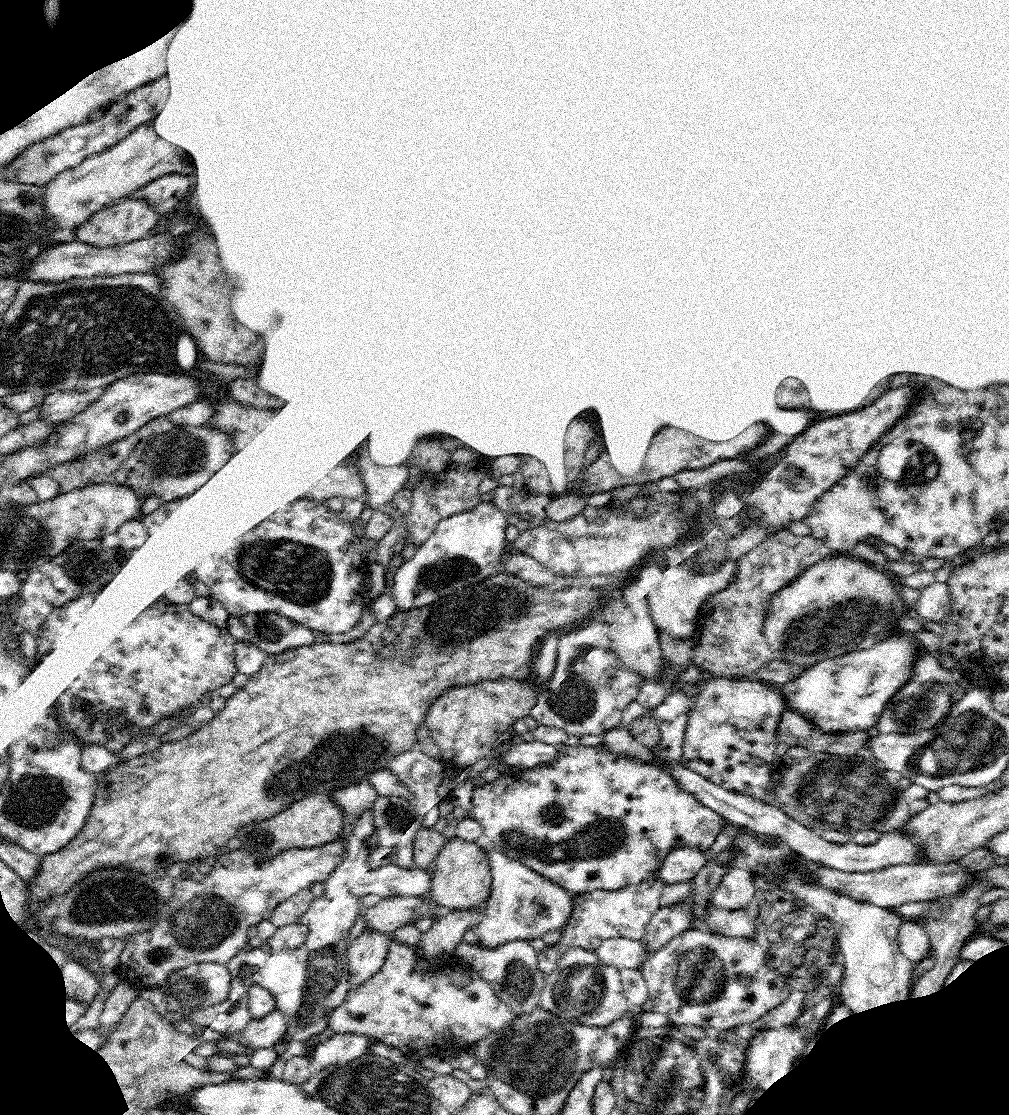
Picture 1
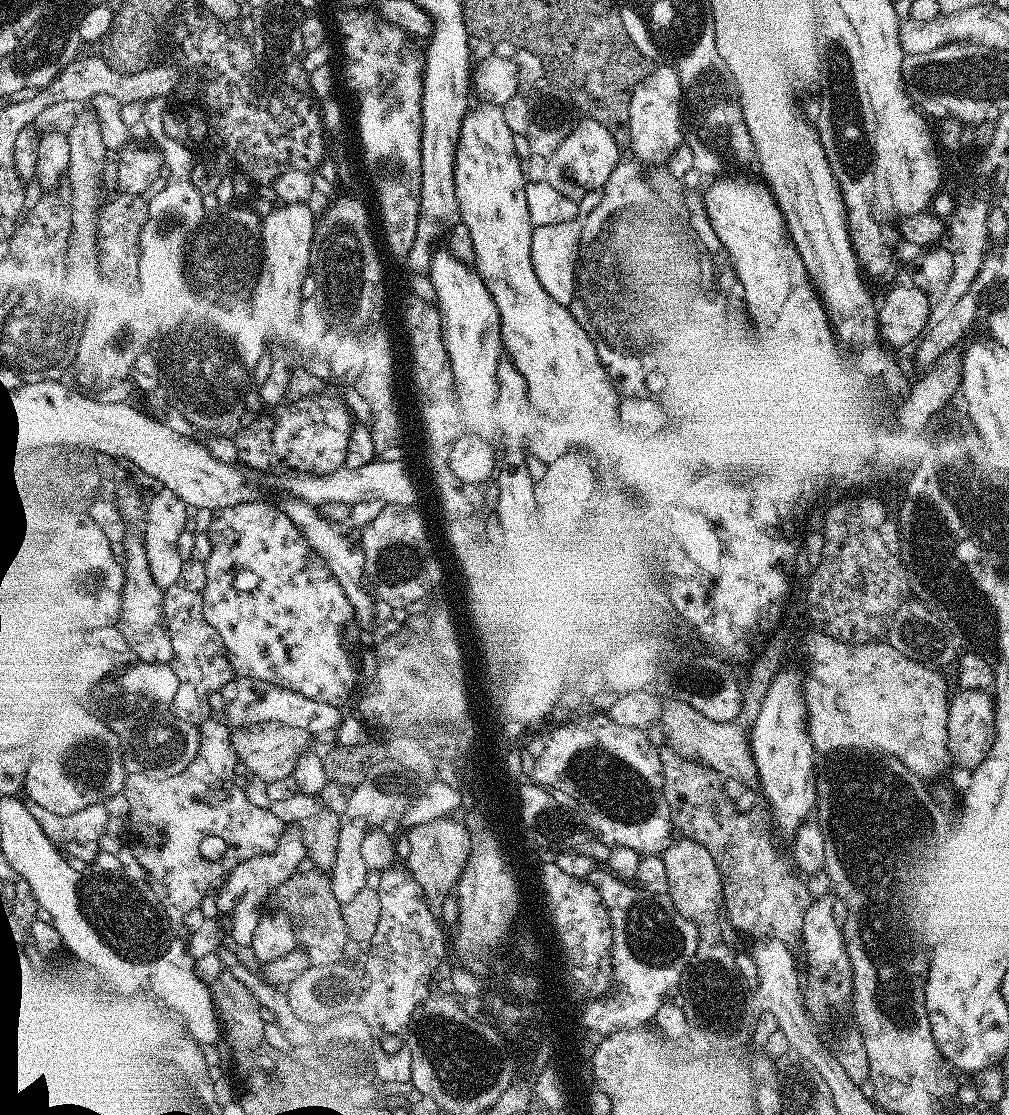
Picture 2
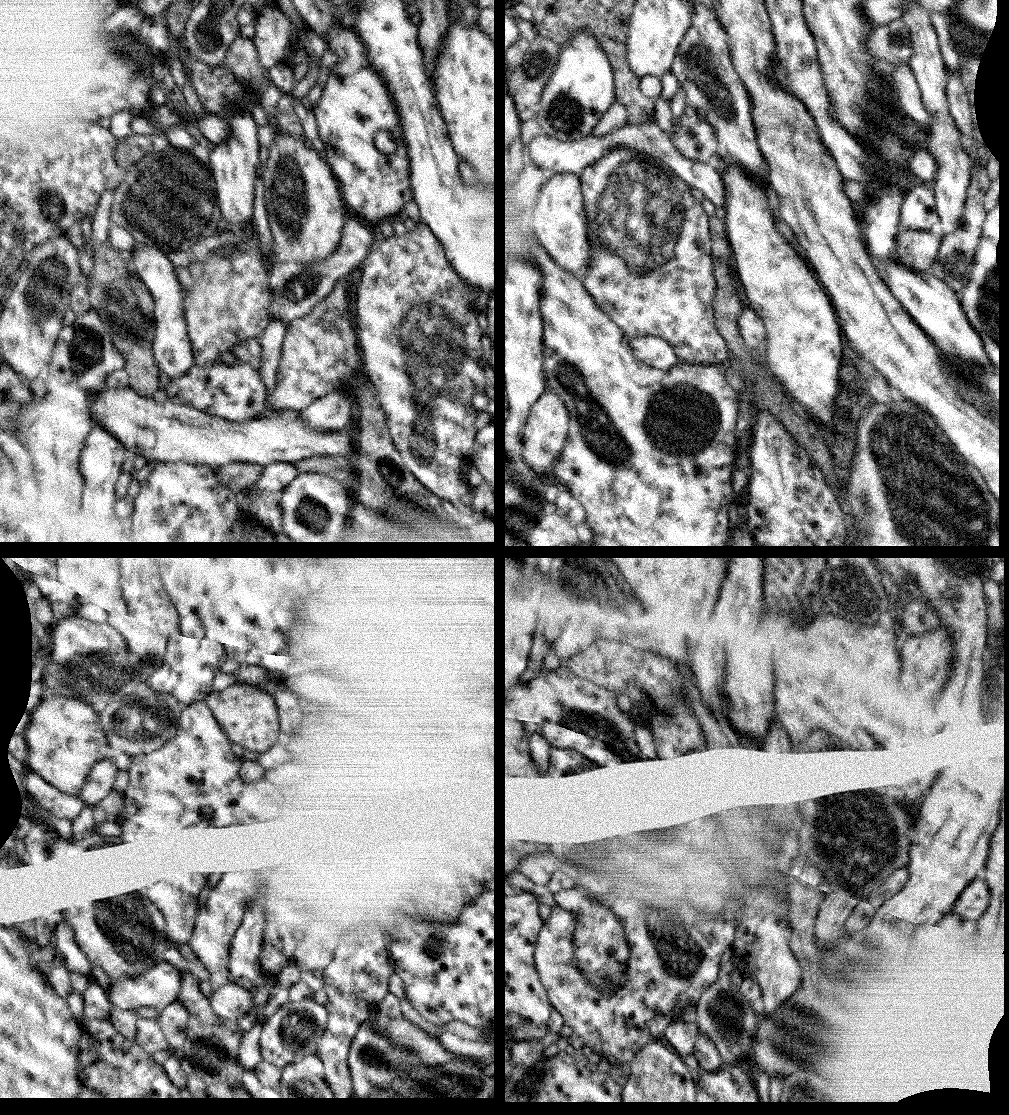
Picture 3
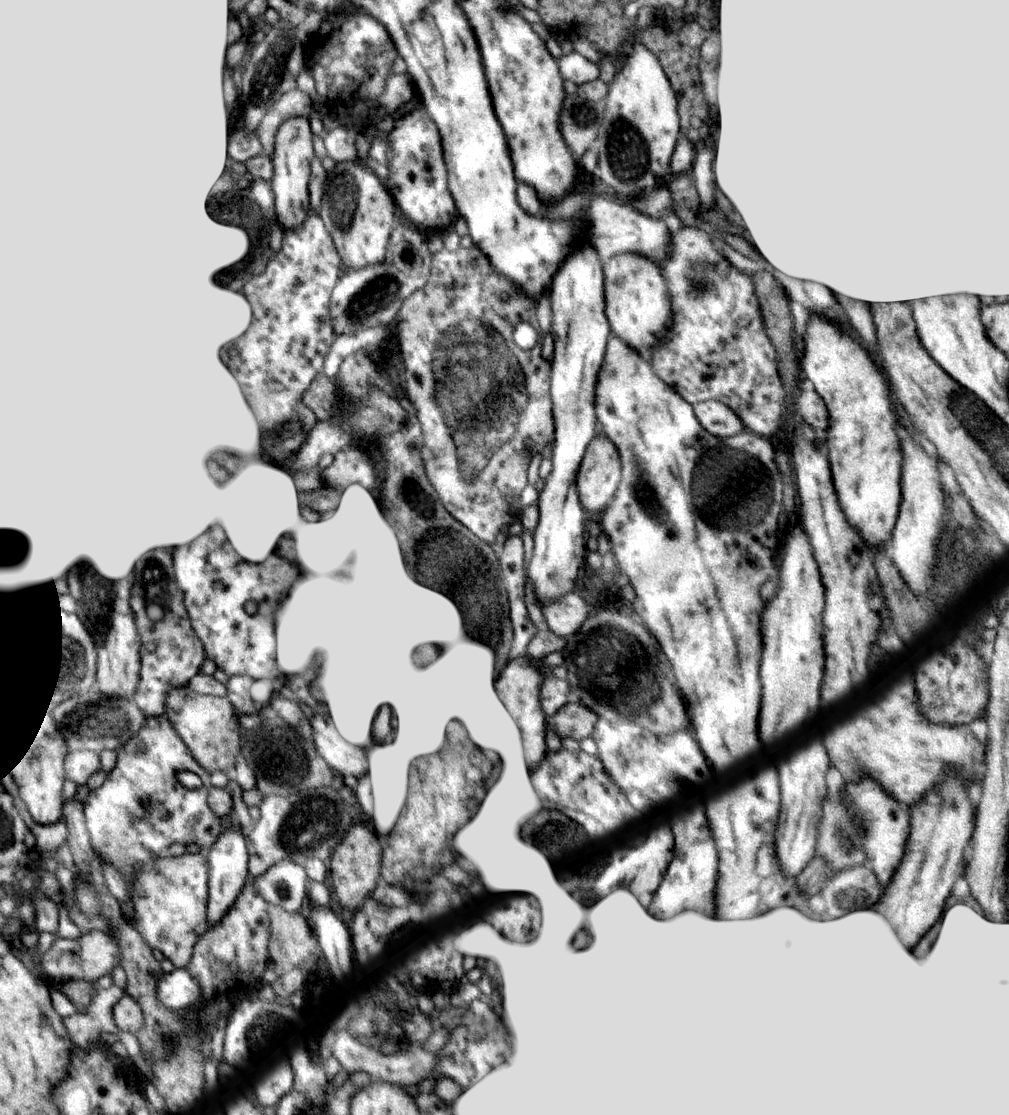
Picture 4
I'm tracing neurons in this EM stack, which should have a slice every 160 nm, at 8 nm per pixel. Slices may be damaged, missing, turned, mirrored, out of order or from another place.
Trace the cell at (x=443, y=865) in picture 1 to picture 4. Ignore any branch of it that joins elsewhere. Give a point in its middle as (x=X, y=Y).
(x=213, y=737)

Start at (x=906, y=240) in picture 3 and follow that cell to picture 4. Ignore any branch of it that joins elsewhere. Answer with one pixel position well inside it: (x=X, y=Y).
(x=1002, y=325)

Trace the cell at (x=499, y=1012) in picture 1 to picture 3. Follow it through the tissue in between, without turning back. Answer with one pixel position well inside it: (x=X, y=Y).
(x=170, y=786)

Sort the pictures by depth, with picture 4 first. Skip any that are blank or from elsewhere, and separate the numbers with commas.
4, 3, 2, 1

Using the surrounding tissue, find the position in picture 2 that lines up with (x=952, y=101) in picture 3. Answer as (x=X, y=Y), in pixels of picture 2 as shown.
(x=963, y=141)

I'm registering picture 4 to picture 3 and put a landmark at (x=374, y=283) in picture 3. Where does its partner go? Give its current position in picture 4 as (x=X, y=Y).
(x=433, y=317)

